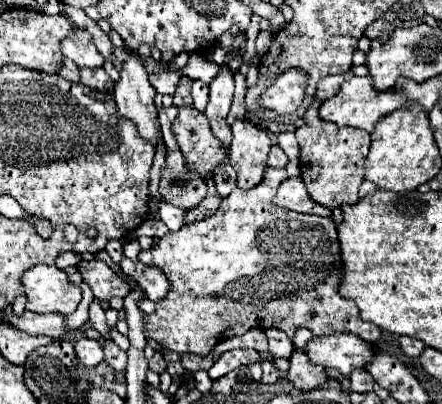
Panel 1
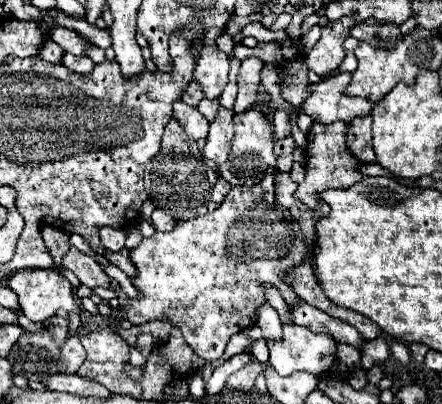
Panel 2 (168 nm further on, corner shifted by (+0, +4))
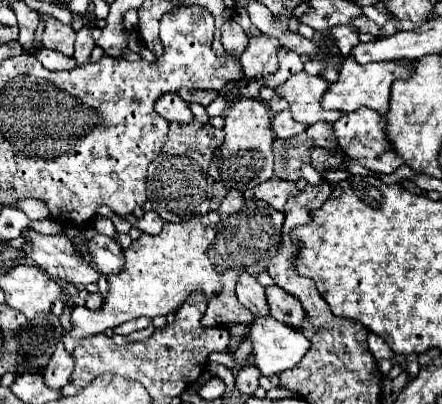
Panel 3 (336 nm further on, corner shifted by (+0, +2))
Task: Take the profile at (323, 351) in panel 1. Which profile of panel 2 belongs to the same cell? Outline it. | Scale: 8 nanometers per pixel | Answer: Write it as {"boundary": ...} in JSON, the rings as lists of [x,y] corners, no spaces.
{"boundary":[[[282,324],[282,338],[280,340],[266,340],[268,344],[268,352],[270,352],[270,366],[280,374],[280,376],[288,376],[296,370],[304,370],[310,374],[322,374],[326,372],[332,362],[336,360],[336,342],[332,336],[328,334],[320,334],[320,332],[312,332],[304,326],[296,326],[296,324]]]}

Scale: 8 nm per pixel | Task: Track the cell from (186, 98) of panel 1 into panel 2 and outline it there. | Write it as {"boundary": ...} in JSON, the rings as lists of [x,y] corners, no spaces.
{"boundary":[[[192,82],[188,88],[186,88],[186,92],[180,96],[180,100],[184,100],[186,104],[190,104],[190,106],[198,106],[198,102],[204,98],[204,94],[202,94],[202,88],[200,88],[200,84],[198,82]]]}

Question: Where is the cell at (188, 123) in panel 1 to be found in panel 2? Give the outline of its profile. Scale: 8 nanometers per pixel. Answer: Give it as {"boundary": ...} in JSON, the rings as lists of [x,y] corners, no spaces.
{"boundary":[[[176,100],[172,108],[174,108],[174,118],[180,122],[180,126],[186,130],[190,138],[198,140],[208,136],[208,120],[196,108],[184,104],[182,100]]]}

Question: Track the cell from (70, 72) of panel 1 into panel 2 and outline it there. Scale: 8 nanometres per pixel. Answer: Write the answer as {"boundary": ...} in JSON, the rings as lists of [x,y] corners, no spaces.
{"boundary":[[[44,40],[44,48],[40,50],[40,58],[42,58],[42,60],[48,60],[48,62],[54,62],[54,64],[60,64],[62,54],[64,54],[64,50],[62,50],[58,44],[54,44],[52,40]]]}

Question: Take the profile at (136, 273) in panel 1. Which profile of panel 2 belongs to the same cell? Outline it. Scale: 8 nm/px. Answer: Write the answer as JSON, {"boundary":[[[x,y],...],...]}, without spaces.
{"boundary":[[[122,248],[120,252],[108,252],[108,250],[104,250],[102,256],[108,260],[108,264],[118,266],[118,268],[120,268],[122,272],[126,272],[130,278],[136,276],[136,268],[134,268],[132,260],[128,258],[128,250],[126,250],[126,248]]]}

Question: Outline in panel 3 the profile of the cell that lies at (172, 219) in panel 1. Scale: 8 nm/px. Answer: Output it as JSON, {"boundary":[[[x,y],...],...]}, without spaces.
{"boundary":[[[152,210],[152,212],[146,212],[140,220],[138,220],[138,224],[136,224],[142,232],[146,232],[146,234],[160,234],[162,232],[162,226],[164,226],[164,220]]]}

